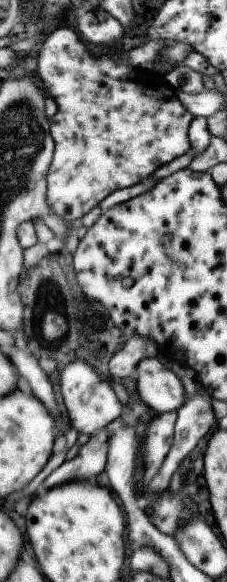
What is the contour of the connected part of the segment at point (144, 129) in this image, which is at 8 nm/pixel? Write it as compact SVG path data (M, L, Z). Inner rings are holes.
M67 26L60 27L56 31L52 31L48 35L48 39L44 41L44 47L42 47L38 54L40 59L40 67L37 68L36 75L42 81L42 86L45 91L48 91L49 97L55 101L58 107L58 111L51 117L51 133L55 140L55 158L53 159L50 172L48 173L48 192L47 199L48 205L52 207L52 211L62 218L66 222L76 221L76 219L83 219L90 211L93 211L110 195L115 194L116 191L121 191L126 188L134 187L142 182L145 182L147 178L150 178L151 174L160 169L162 165L174 161L177 157L190 151L192 142L188 138L188 127L194 115L186 109L186 105L179 99L179 93L176 91L175 83L173 83L169 77L159 74L156 71L147 72L142 70L138 77L134 79L116 79L116 77L110 77L102 71L102 67L110 67L110 65L130 65L128 61L96 61L102 57L94 57L94 53L84 45L85 41L82 41L76 31L72 31Z

